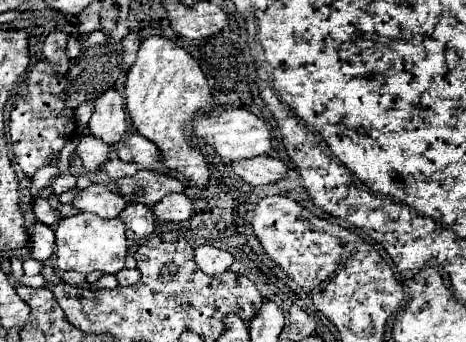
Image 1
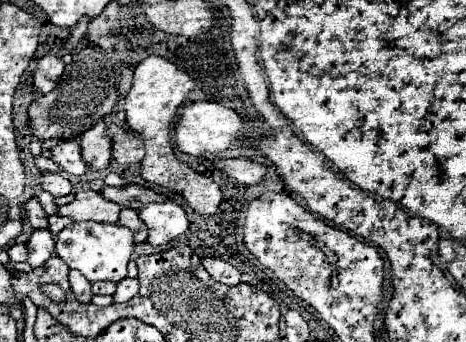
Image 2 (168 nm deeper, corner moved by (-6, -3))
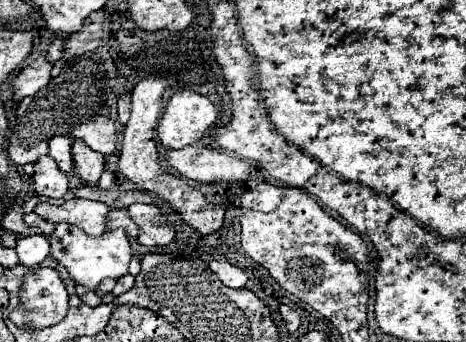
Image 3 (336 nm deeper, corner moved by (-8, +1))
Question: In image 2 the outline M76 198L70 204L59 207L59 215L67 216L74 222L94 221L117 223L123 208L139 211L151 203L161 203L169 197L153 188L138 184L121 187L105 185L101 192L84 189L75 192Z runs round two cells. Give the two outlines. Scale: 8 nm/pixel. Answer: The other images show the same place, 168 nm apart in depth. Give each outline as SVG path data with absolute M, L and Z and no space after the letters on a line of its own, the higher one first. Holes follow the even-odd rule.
M127 184L121 187L107 186L101 190L104 198L120 204L120 207L139 211L142 207L151 203L161 203L169 200L169 197L153 188L146 188L138 184Z
M84 189L75 192L76 198L70 204L59 207L59 215L67 216L74 222L94 221L117 223L123 207L102 196L96 190Z

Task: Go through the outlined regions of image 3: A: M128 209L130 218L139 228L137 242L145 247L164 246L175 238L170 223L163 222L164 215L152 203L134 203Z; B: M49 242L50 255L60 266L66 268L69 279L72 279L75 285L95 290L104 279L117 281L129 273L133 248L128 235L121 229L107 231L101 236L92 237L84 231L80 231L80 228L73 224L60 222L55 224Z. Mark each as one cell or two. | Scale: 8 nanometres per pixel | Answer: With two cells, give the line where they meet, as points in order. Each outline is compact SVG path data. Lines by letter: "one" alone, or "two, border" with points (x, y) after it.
A: one
B: one

